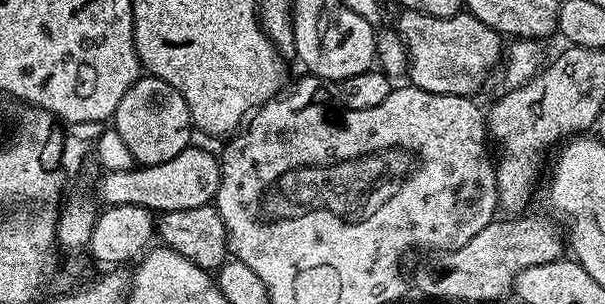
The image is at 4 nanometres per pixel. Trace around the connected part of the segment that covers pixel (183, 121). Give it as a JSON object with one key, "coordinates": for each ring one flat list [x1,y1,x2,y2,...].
{"coordinates":[[144,74,129,89,129,93,121,97,121,105,117,105,113,116,113,129,121,133,121,141,125,141,132,160,144,167,173,161,177,153,193,143,193,124,185,97,181,97,169,81,161,81,155,75]]}

